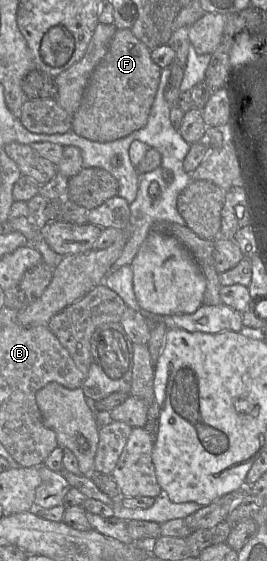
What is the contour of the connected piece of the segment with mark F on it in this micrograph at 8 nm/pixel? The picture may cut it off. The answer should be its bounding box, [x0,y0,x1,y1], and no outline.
[72,29,161,142]

